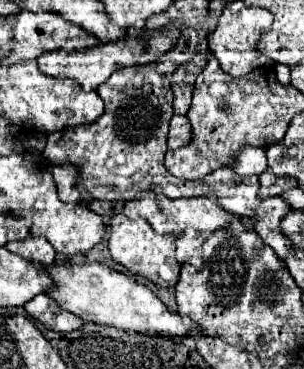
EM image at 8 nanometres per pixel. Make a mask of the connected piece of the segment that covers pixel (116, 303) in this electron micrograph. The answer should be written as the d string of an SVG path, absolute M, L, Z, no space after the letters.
M88 263L88 265L72 265L66 269L64 265L52 265L46 267L54 279L58 279L58 289L48 291L48 295L68 313L74 313L76 317L98 323L98 325L110 325L122 331L134 331L134 333L148 333L148 335L164 335L164 337L186 337L192 329L196 329L196 323L190 317L182 317L180 313L170 311L144 283L118 273L106 265L100 263Z

